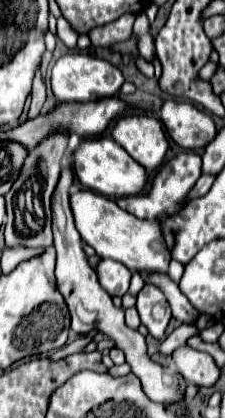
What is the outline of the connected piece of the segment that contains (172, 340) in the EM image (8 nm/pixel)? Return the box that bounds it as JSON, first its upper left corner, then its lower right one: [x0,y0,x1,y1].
[159,324,199,356]

